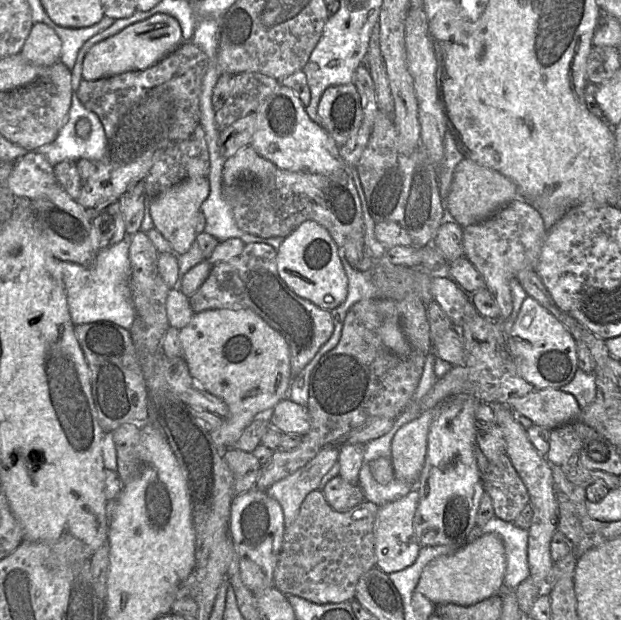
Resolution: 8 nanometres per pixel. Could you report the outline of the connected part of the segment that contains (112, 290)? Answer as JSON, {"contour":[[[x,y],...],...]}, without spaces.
{"contour":[[[126,235],[115,245],[99,250],[89,266],[61,261],[69,313],[74,325],[107,321],[127,330],[131,328],[135,319],[135,308],[130,289],[130,244],[131,235]]]}

